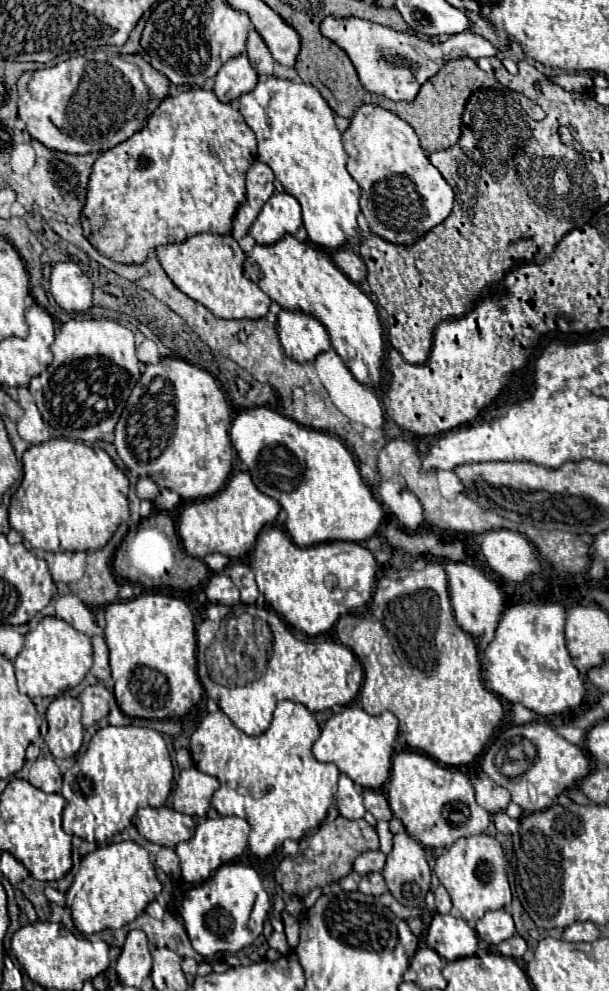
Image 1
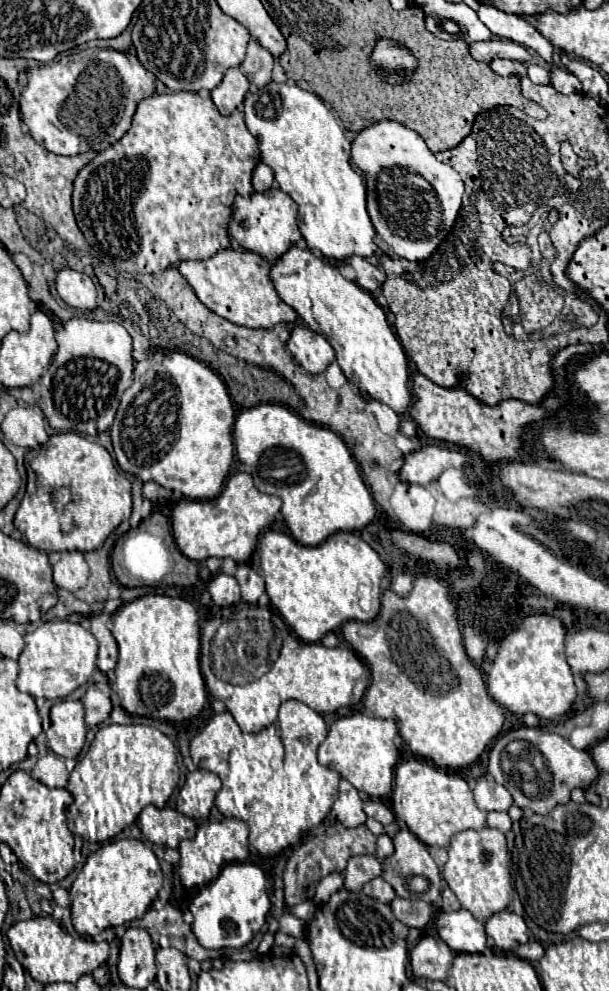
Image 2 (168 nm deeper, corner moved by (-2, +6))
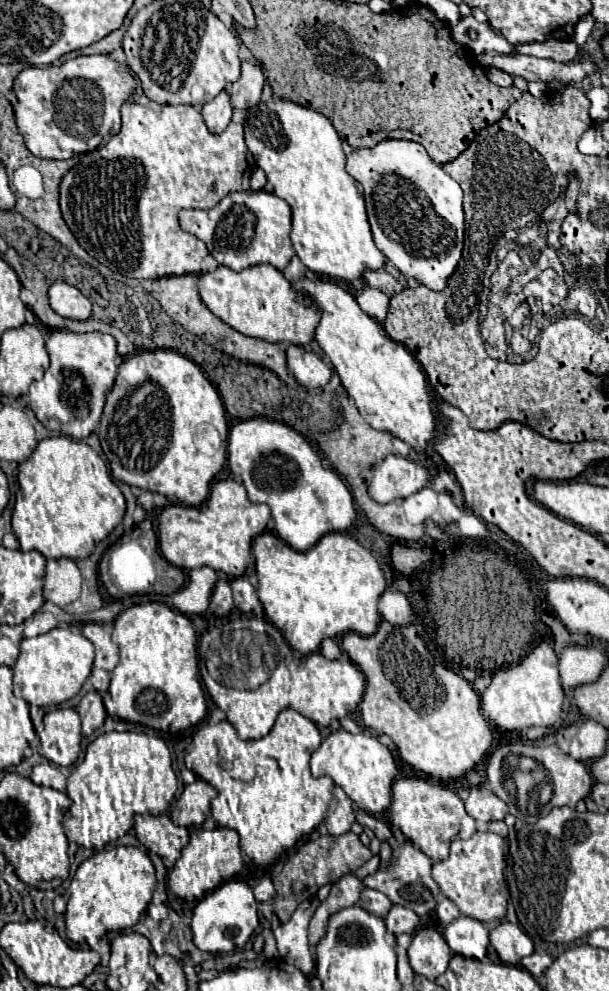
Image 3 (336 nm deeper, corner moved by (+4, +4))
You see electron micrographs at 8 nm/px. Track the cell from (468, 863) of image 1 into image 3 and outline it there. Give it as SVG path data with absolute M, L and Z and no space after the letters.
M476 832L468 840L454 840L450 846L450 858L436 862L432 866L432 878L438 882L442 894L450 898L464 916L476 918L480 922L492 922L504 918L508 903L508 886L504 880L504 840L492 832Z

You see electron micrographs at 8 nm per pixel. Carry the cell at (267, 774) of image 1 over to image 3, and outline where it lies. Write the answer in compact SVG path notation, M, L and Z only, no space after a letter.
M286 708L278 714L276 724L270 734L258 740L240 740L234 726L224 720L214 726L202 724L194 734L190 748L184 752L186 768L192 770L198 778L206 780L218 790L218 796L212 800L212 816L224 828L234 828L240 834L240 848L260 866L272 864L280 854L292 848L302 836L310 834L324 818L332 798L334 782L326 776L314 778L310 774L310 756L320 746L320 730L318 726L302 716L300 712Z

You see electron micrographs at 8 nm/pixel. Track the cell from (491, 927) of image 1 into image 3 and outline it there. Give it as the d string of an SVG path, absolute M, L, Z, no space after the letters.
M500 922L490 930L490 944L506 964L520 964L520 960L534 952L532 940L512 922Z

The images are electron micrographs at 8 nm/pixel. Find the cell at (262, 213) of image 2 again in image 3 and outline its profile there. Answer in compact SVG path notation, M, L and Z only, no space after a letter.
M266 190L230 192L210 210L182 210L180 226L212 248L218 264L236 272L254 264L272 264L282 270L294 256L290 242L290 206Z

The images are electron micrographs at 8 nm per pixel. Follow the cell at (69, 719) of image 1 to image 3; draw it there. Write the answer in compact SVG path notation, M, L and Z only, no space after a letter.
M56 708L44 716L44 734L39 734L40 752L58 766L70 766L80 756L80 716L74 708Z

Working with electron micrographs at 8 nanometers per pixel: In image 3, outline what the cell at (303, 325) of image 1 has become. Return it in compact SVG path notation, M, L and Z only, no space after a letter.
M290 344L286 350L286 356L288 356L288 370L308 390L324 386L332 376L324 360L314 352L306 352L302 346Z

